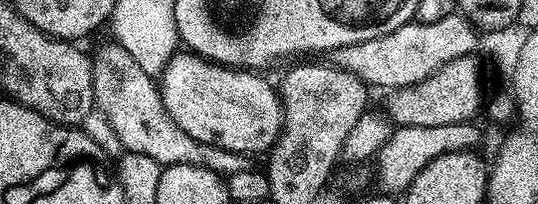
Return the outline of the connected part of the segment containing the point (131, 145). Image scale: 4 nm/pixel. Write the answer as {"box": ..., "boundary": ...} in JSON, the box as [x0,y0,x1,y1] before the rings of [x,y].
{"box":[91,45,250,175],"boundary":[[[101,45],[91,53],[93,76],[93,103],[96,112],[105,116],[107,123],[119,135],[119,143],[125,153],[138,153],[155,159],[162,167],[167,165],[202,165],[213,173],[228,175],[250,168],[246,154],[217,149],[213,145],[202,145],[191,139],[183,127],[171,119],[161,101],[158,82],[150,73],[143,71],[135,59],[121,45]]]}

